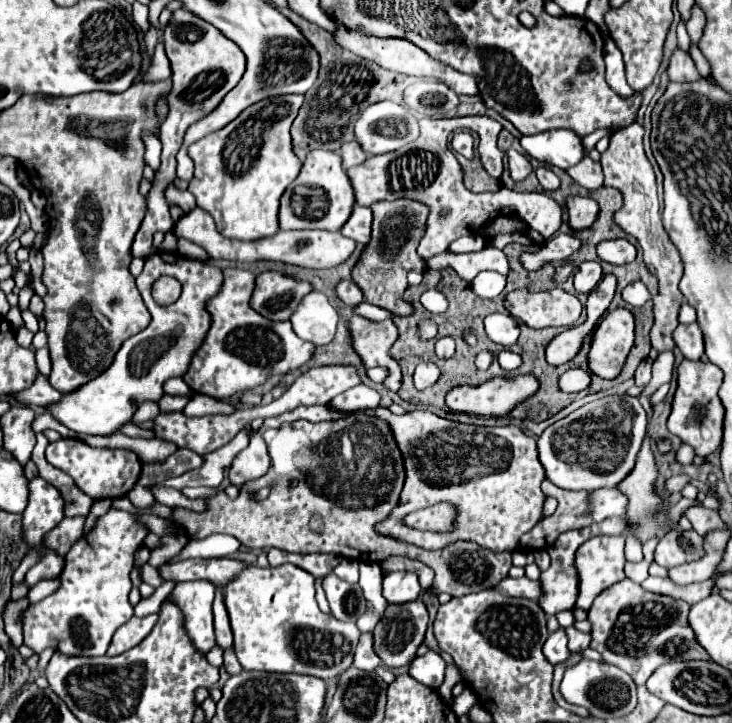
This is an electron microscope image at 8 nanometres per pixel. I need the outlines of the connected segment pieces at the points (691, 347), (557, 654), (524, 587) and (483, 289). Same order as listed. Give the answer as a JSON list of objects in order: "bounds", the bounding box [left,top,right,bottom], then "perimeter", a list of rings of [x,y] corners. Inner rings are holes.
[{"bounds":[674,324,704,360],"perimeter":[[[680,324],[674,330],[674,342],[686,360],[700,360],[700,356],[704,354],[704,340],[698,324]]]},{"bounds":[544,628,570,666],"perimeter":[[[558,628],[556,632],[552,632],[544,644],[544,656],[548,658],[548,662],[552,662],[554,666],[564,662],[570,656],[570,650],[566,646],[568,636],[564,632],[564,628]]]},{"bounds":[498,578,542,600],"perimeter":[[[506,578],[502,580],[502,584],[498,584],[498,590],[504,590],[510,596],[518,596],[518,598],[530,598],[530,600],[540,600],[542,596],[542,584],[540,580],[530,580],[530,578]]]},{"bounds":[471,271,506,298],"perimeter":[[[482,271],[474,278],[471,289],[480,298],[496,298],[506,286],[506,276],[494,271]]]}]

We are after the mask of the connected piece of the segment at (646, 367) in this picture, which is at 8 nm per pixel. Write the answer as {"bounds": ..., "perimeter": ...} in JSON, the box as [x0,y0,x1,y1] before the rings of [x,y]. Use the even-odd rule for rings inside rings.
{"bounds":[634,357,654,387],"perimeter":[[[648,357],[640,363],[634,374],[635,385],[645,387],[650,382],[653,362],[654,361]]]}

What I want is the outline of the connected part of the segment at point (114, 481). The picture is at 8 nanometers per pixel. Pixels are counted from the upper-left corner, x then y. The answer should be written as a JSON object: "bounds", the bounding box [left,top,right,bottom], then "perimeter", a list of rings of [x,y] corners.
{"bounds":[46,438,140,498],"perimeter":[[[62,438],[48,444],[46,460],[66,472],[76,486],[90,498],[118,498],[128,494],[140,477],[140,460],[136,452],[124,448],[94,448],[78,438]]]}

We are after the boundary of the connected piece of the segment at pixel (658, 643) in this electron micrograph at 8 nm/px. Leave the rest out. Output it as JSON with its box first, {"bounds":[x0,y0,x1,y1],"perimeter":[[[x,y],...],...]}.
{"bounds":[588,578,710,684],"perimeter":[[[628,578],[606,588],[588,610],[592,622],[590,648],[598,650],[604,662],[622,668],[636,684],[646,684],[652,672],[672,660],[710,660],[706,650],[694,640],[694,630],[688,622],[690,604],[672,596],[642,590],[640,584]]]}

